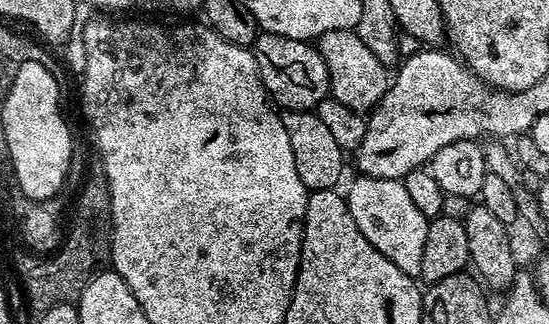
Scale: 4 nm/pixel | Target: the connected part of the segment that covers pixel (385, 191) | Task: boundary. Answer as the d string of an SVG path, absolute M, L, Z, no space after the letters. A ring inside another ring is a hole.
M363 175L357 178L346 189L346 200L358 229L400 271L413 278L419 276L429 218L411 202L401 180L374 179Z

